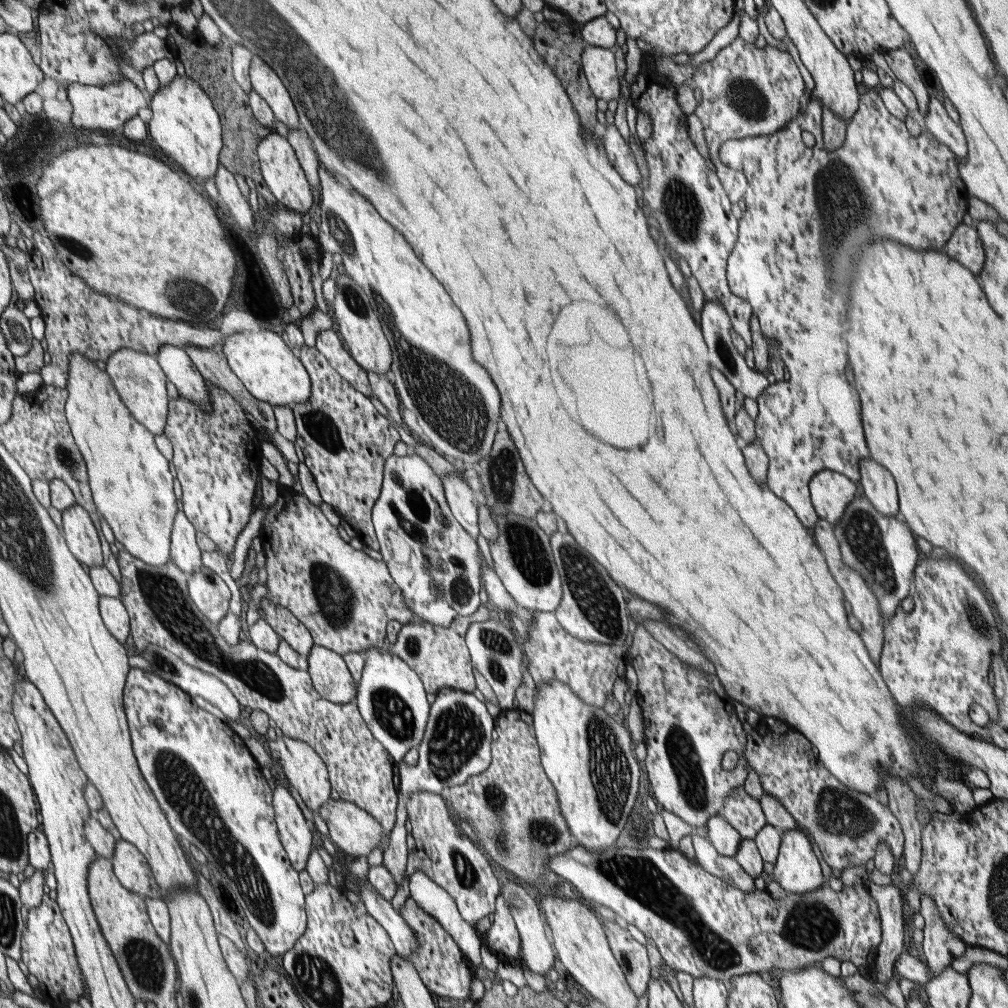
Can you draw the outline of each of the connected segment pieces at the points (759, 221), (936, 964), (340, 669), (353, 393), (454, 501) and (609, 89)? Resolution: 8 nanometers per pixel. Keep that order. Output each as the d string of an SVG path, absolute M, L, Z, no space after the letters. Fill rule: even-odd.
M859 90L859 108L851 120L847 120L845 142L833 152L823 146L821 106L803 104L803 110L771 136L721 142L719 160L725 168L739 170L747 178L743 196L745 212L739 216L737 242L725 266L727 286L729 292L751 304L751 312L771 352L777 352L785 364L785 382L775 382L755 400L759 408L755 434L769 458L765 484L777 498L789 504L799 518L797 522L811 530L815 520L819 520L813 504L807 500L811 476L821 470L831 470L857 484L861 480L861 460L871 458L861 426L859 396L843 376L847 364L845 302L851 256L857 246L869 242L873 236L897 240L917 252L925 248L943 250L957 224L961 224L961 216L967 214L969 194L959 176L955 154L927 130L921 130L919 136L911 136L905 122L895 118L873 90L865 90L865 94ZM803 130L811 132L815 138L811 148L801 142Z
M919 892L919 906L919 914L925 920L921 952L933 976L939 976L953 962L953 958L963 954L965 944L945 926L945 920L939 916L937 904L929 894Z
M313 646L305 658L313 686L325 700L333 704L347 704L357 696L357 682L341 654L325 646Z
M297 346L293 352L303 362L311 384L309 398L301 404L293 404L295 418L295 444L303 452L303 464L309 468L319 494L325 504L329 504L337 516L347 520L361 544L379 550L377 534L373 532L371 508L375 506L381 486L385 460L391 456L393 444L399 440L395 428L369 404L369 400L355 390L329 362L317 352L317 348Z
M449 470L443 476L439 476L443 482L443 494L445 502L455 516L455 520L465 528L465 534L469 534L473 540L479 534L477 528L477 506L479 506L479 494L473 492L459 472Z
M593 44L583 46L581 66L583 66L583 74L587 78L589 90L595 98L601 98L605 102L611 98L617 100L617 96L621 92L621 84L615 76L613 48L605 50L605 48L597 48Z

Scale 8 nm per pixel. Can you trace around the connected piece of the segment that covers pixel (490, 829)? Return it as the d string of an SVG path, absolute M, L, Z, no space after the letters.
M501 710L495 718L495 734L489 768L469 778L463 786L447 788L447 798L455 818L469 822L493 862L537 888L541 884L539 876L545 872L543 862L547 856L571 850L573 834L559 812L557 790L541 768L531 720L519 710Z

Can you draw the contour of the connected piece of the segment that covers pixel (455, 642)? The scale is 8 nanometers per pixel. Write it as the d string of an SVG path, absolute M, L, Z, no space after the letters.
M479 604L477 612L471 616L455 616L449 628L439 628L433 624L419 624L419 622L409 622L401 626L395 644L387 646L385 650L399 656L421 680L425 692L437 694L441 688L457 688L461 692L473 694L475 682L471 676L471 656L469 648L465 644L465 632L471 622L483 622L493 616L489 604Z

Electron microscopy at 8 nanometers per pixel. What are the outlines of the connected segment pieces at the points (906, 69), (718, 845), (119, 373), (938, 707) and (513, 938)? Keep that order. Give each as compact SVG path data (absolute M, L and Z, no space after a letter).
M907 46L905 48L899 48L899 50L891 50L891 52L883 52L885 56L885 62L889 64L895 80L901 80L915 96L917 100L917 110L921 116L927 114L927 92L923 88L923 80L921 76L917 76L915 68L913 68L913 58L909 56L907 52Z
M711 816L705 824L705 830L707 830L707 840L711 842L711 846L721 854L721 856L727 856L727 858L733 858L739 850L739 844L741 844L741 836L739 832L727 822L723 820L721 816Z
M119 348L111 352L109 360L101 362L101 366L105 368L109 380L113 382L113 390L117 392L121 402L129 408L131 416L137 422L141 422L149 432L163 434L169 406L167 406L167 396L165 396L165 376L163 376L165 372L159 370L155 358L143 352L135 352L131 348Z
M927 556L917 562L909 596L913 600L911 612L903 612L901 606L897 606L893 618L889 618L883 628L881 658L877 664L881 672L881 680L885 682L897 706L927 704L929 708L939 712L949 724L953 724L957 732L991 742L983 726L975 726L967 718L967 708L969 704L975 702L985 708L991 720L995 722L999 720L997 700L993 696L993 688L987 682L993 656L1001 656L1001 636L999 636L999 630L995 628L991 606L987 604L985 596L981 594L977 584L971 580L971 576L959 566L959 562L949 560L949 558L933 558L933 556Z
M497 896L495 908L493 908L493 920L485 934L479 934L485 948L497 956L499 962L511 962L511 964L523 964L521 958L521 938L519 930L507 910L507 902Z

